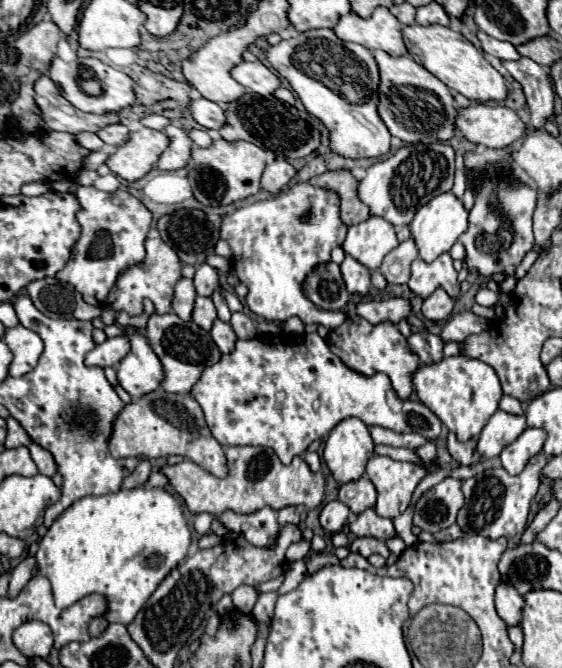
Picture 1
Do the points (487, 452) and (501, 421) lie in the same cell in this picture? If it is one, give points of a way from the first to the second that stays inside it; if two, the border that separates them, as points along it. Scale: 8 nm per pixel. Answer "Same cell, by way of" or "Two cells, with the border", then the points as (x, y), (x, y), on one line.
Same cell, by way of (492, 437)

